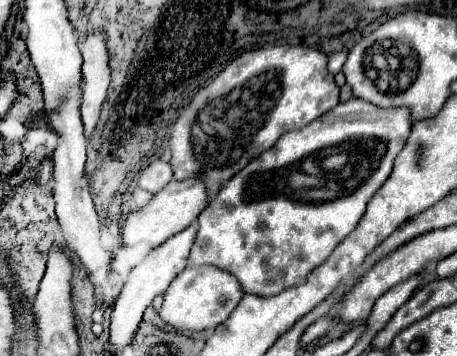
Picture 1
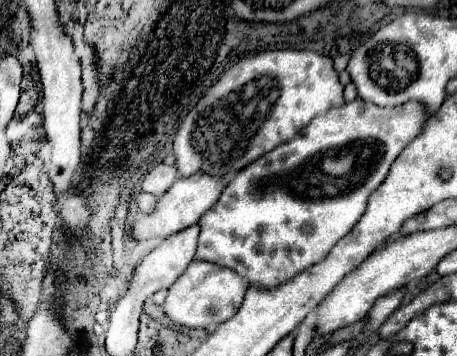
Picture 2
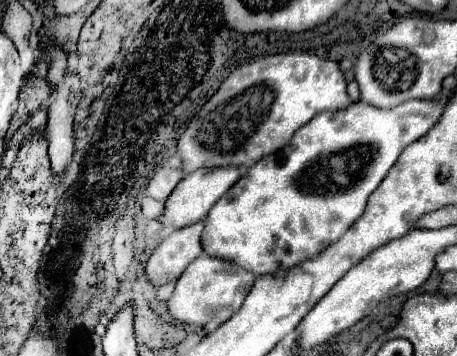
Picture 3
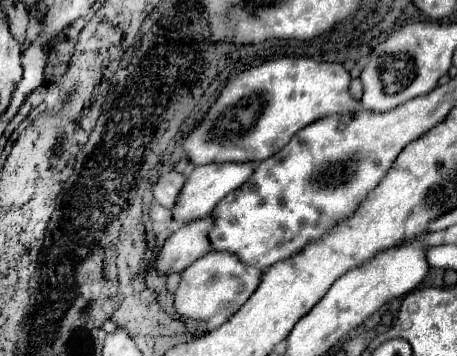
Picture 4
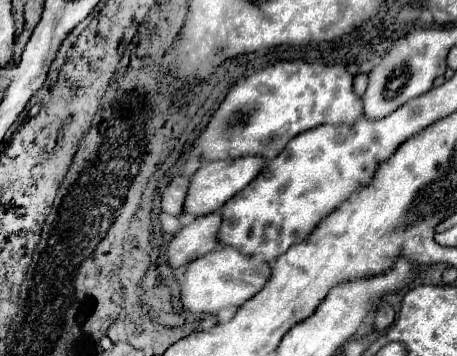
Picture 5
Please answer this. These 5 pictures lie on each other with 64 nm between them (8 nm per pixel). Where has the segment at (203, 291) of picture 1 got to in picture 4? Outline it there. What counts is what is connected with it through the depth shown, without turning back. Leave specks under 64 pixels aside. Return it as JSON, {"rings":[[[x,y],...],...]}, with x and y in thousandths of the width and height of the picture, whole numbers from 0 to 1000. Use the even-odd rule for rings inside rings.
{"rings":[[[455,708],[398,764],[394,803],[381,826],[381,871],[389,888],[420,899],[460,899],[477,876],[512,882],[560,815],[569,775],[569,753],[525,742],[525,730],[499,708]]]}

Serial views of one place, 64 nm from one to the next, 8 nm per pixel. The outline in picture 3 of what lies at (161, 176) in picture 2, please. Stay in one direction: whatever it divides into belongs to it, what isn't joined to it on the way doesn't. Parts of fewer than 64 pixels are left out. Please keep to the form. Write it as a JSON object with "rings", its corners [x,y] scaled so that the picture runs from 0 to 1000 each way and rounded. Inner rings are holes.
{"rings":[[[346,472],[337,483],[337,494],[324,506],[319,517],[319,545],[359,567],[368,556],[368,545],[376,539],[376,528],[403,500],[398,478],[385,472]]]}

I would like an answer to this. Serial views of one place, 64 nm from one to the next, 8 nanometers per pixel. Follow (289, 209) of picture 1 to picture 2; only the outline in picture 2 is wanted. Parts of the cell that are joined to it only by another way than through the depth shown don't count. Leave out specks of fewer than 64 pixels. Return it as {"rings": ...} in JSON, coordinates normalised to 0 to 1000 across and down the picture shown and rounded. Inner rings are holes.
{"rings":[[[788,275],[726,303],[661,360],[639,393],[604,410],[569,449],[543,461],[503,511],[477,567],[438,612],[438,669],[429,730],[468,736],[521,764],[547,803],[595,815],[648,770],[705,736],[726,691],[753,669],[801,590],[805,551],[836,517],[867,438],[902,399],[928,354],[928,303],[915,292],[880,292],[867,303],[832,303]]]}

